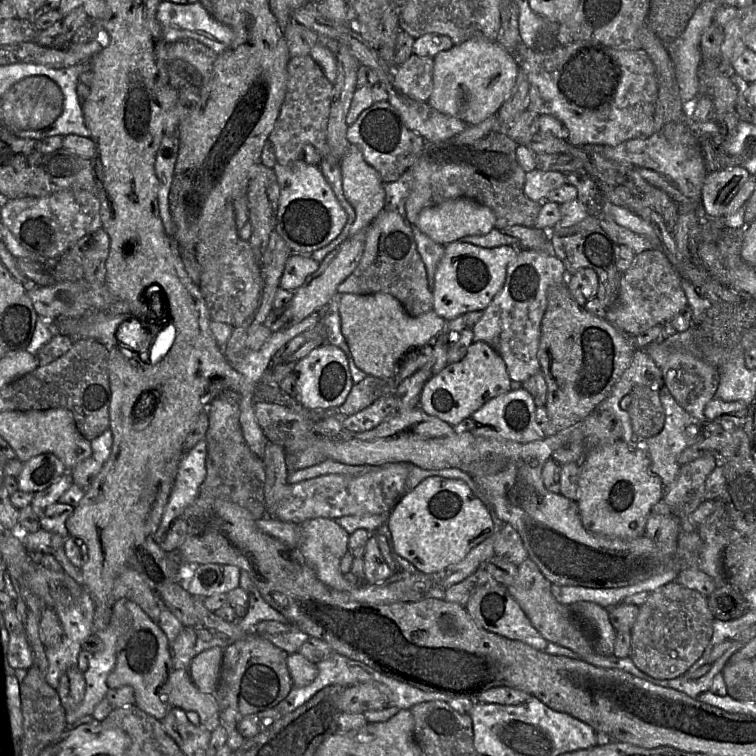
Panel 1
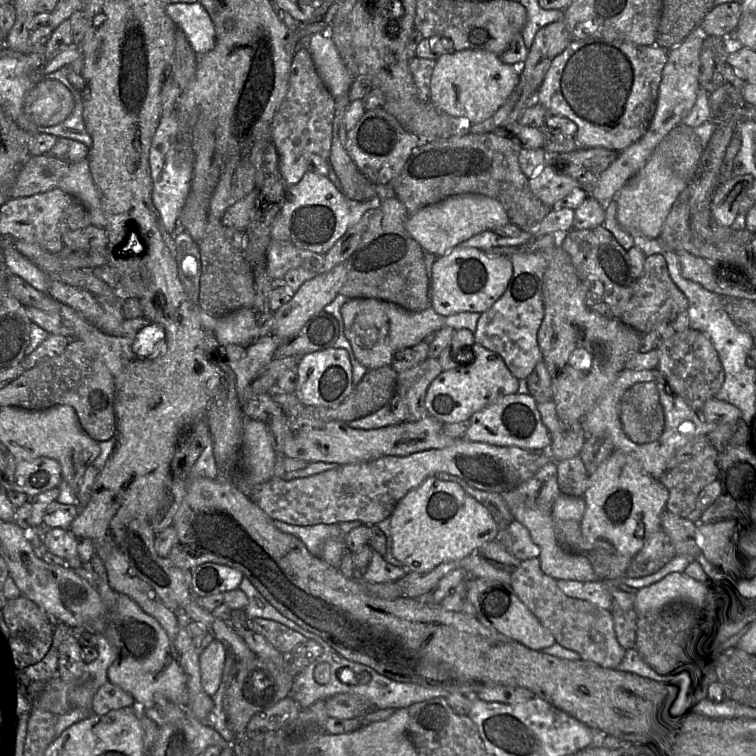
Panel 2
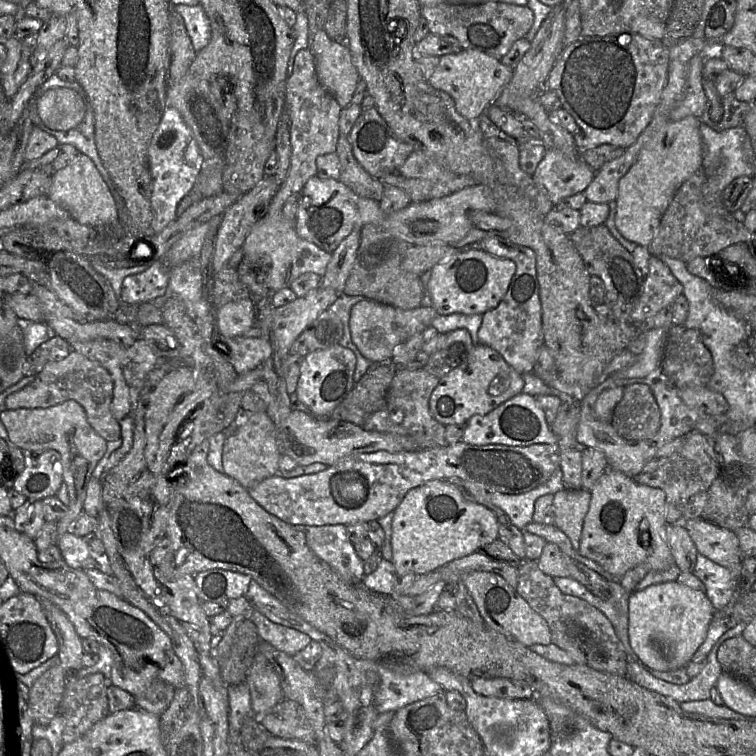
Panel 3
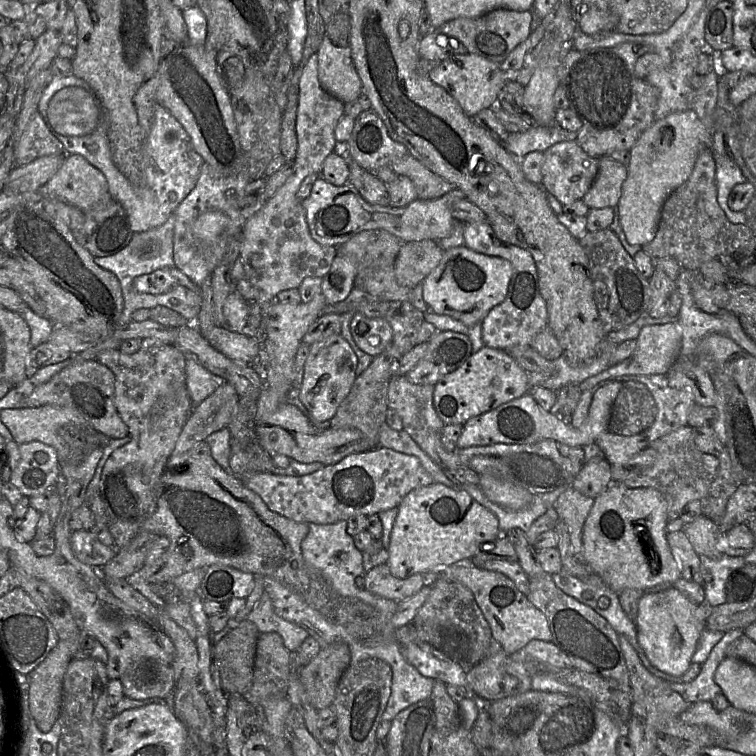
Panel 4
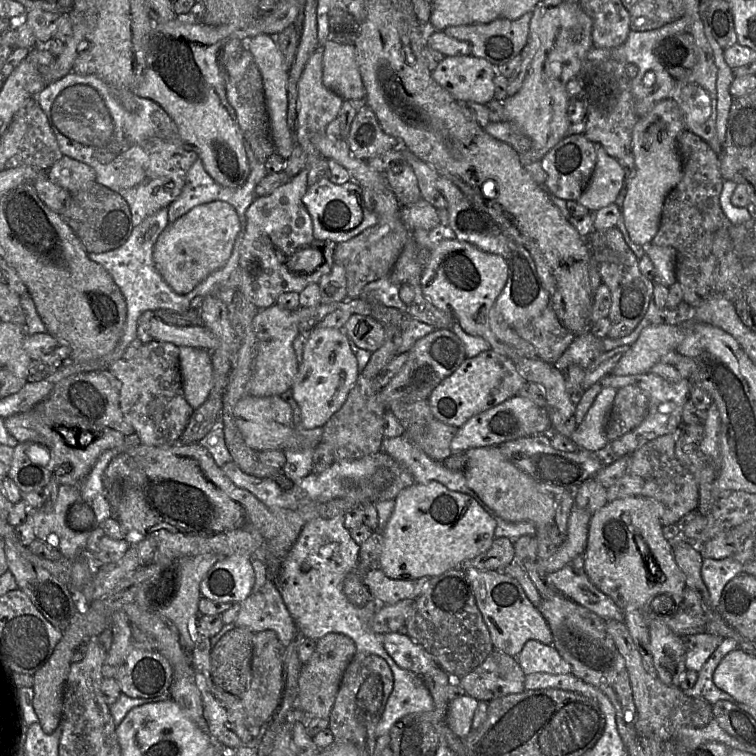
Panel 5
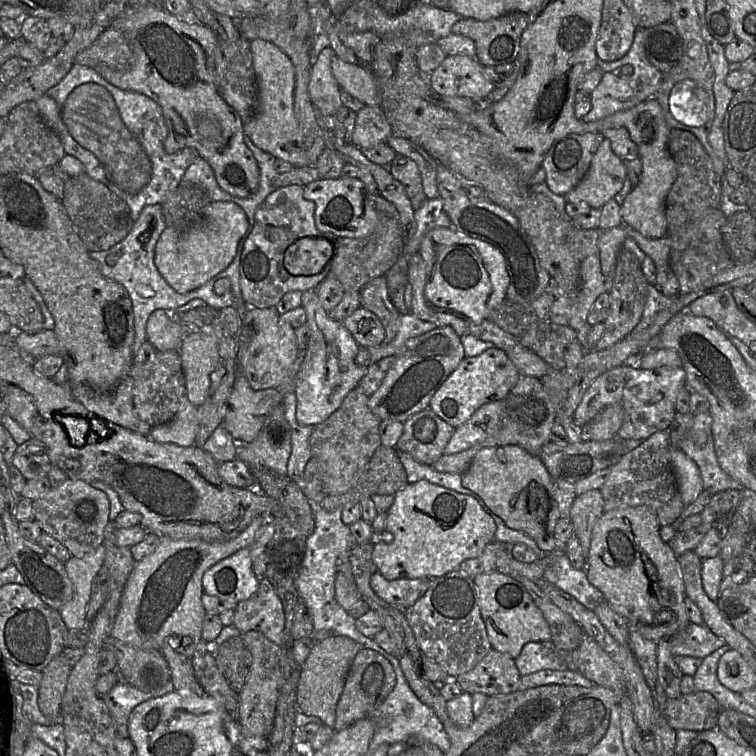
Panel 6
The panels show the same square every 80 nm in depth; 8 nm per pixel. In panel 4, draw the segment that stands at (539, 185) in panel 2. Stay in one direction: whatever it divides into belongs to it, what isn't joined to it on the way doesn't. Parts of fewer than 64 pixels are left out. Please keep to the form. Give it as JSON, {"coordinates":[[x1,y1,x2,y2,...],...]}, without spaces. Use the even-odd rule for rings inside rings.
{"coordinates":[[575,140,558,142,543,152,541,186,561,204,571,204,582,199,594,183,599,170,598,162,598,157,587,154]]}

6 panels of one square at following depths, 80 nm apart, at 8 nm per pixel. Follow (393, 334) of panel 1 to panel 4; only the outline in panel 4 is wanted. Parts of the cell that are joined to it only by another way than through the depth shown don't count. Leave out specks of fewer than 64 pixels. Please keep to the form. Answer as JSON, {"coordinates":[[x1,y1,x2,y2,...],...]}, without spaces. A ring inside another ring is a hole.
{"coordinates":[[356,312,350,322,350,331,357,346,373,357,393,343,392,328,382,318,367,317]]}

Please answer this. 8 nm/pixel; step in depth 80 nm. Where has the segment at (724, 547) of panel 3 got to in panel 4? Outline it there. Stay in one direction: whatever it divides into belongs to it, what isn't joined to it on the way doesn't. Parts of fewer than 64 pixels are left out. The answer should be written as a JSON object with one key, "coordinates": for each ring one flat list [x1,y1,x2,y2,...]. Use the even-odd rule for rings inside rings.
{"coordinates":[[702,515,694,522,687,524,683,531,698,555,711,558,722,556,716,548,717,539,721,534,717,523]]}

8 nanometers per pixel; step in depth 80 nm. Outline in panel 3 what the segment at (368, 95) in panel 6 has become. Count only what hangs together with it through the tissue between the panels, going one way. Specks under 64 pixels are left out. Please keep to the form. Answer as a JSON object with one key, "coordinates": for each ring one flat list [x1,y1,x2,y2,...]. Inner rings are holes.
{"coordinates":[[322,28,314,35,309,49,314,55,316,73,321,85,336,99,342,108,348,106,360,79,352,62,348,46,329,38]]}

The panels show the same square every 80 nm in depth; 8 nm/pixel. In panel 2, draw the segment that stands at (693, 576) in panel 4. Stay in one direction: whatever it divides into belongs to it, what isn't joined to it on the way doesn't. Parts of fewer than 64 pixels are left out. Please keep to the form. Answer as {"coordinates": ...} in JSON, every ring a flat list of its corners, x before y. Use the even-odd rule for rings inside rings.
{"coordinates":[[663,511,661,515,662,530,670,538,676,555,695,559,699,554,699,549,695,543,696,524,676,516,675,514]]}

